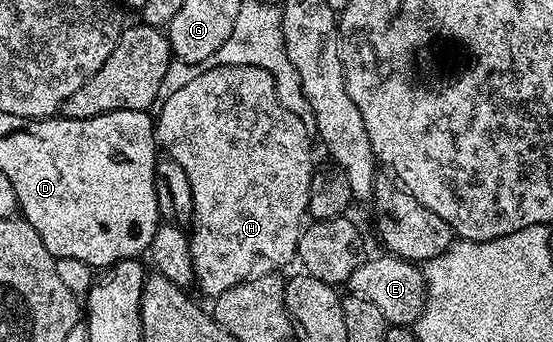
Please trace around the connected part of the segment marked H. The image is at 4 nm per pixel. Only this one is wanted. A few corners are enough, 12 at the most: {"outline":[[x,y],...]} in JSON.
{"outline":[[270,71],[158,107],[208,299],[295,262],[312,141]]}

